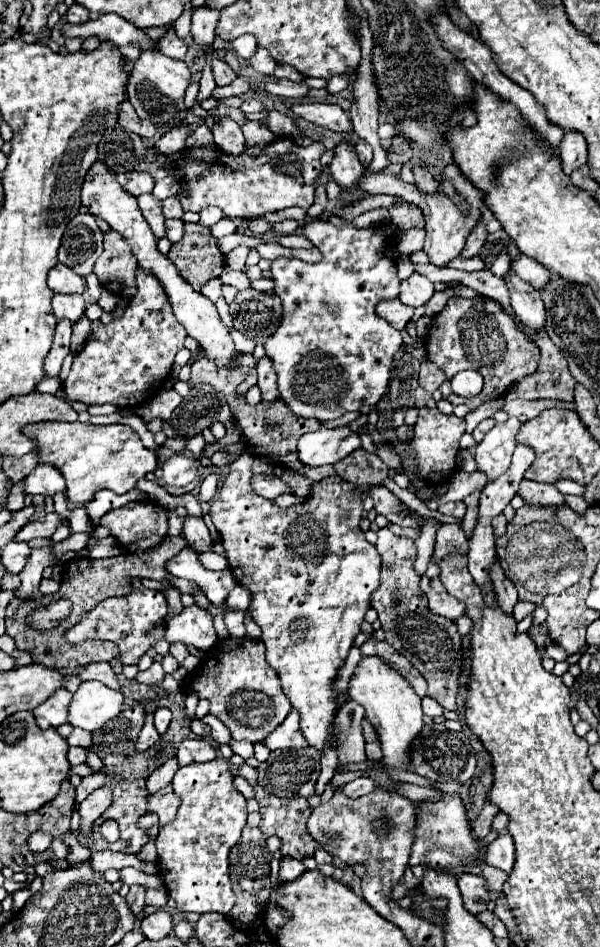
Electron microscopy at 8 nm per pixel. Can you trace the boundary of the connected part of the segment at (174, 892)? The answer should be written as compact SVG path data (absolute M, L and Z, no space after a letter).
M216 758L204 764L178 768L172 786L182 798L176 818L164 826L156 838L158 866L164 878L168 896L180 912L220 912L228 914L236 904L230 888L228 854L238 842L246 824L246 798L234 788L230 762Z

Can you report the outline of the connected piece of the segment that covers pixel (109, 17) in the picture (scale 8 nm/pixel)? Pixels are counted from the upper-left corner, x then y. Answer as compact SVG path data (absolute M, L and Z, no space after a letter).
M104 14L98 20L88 20L86 24L64 24L64 36L100 36L100 40L110 40L116 46L138 44L140 50L156 50L156 42L134 24L118 18L118 14Z

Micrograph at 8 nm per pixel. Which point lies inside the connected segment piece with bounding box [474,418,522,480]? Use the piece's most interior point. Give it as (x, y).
(493, 454)

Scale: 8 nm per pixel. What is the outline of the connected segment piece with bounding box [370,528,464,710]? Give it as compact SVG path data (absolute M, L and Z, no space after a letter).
M380 528L376 550L382 556L380 588L372 594L370 604L378 612L386 642L390 642L402 656L406 656L426 678L428 696L438 700L446 710L456 710L458 680L462 670L462 636L452 620L430 614L426 596L420 590L420 576L414 570L416 546L414 540L396 536L390 528Z

